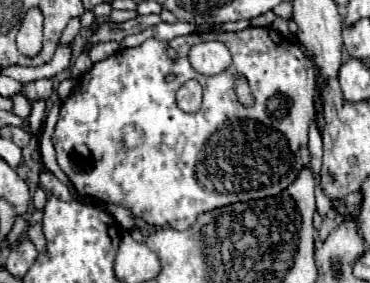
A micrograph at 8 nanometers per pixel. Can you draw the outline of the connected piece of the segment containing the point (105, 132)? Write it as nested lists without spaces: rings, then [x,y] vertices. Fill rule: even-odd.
[[[269,26],[247,28],[241,32],[195,32],[173,38],[171,42],[149,38],[141,46],[119,50],[117,54],[95,62],[93,68],[77,80],[71,98],[67,98],[61,106],[51,140],[57,152],[59,168],[67,174],[79,194],[105,204],[121,204],[129,208],[135,218],[141,214],[147,224],[185,230],[203,212],[235,202],[275,196],[295,182],[301,168],[309,164],[307,128],[309,120],[315,116],[313,100],[313,60],[299,46],[285,42],[279,32]],[[205,40],[223,42],[233,56],[233,62],[221,74],[203,76],[195,72],[187,60],[189,46]],[[167,48],[177,52],[175,60],[167,56]],[[167,72],[173,72],[177,78],[173,82],[165,82]],[[233,74],[243,74],[249,80],[249,86],[255,92],[253,108],[245,108],[237,102]],[[191,78],[203,86],[203,106],[195,114],[185,114],[175,102],[175,92]]]

